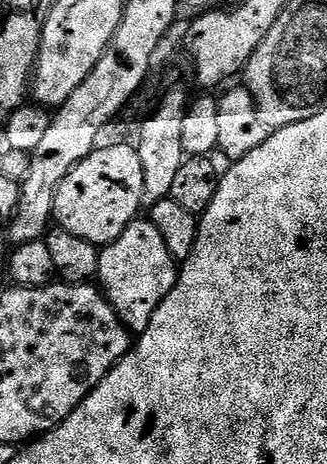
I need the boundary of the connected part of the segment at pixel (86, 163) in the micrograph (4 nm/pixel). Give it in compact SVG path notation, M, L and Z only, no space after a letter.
M118 143L115 147L99 146L94 152L82 159L64 177L64 181L54 192L54 214L57 226L63 231L72 233L84 241L95 245L105 245L116 241L120 233L128 229L128 225L139 218L141 207L144 207L146 185L144 181L144 165L140 159L137 146Z

